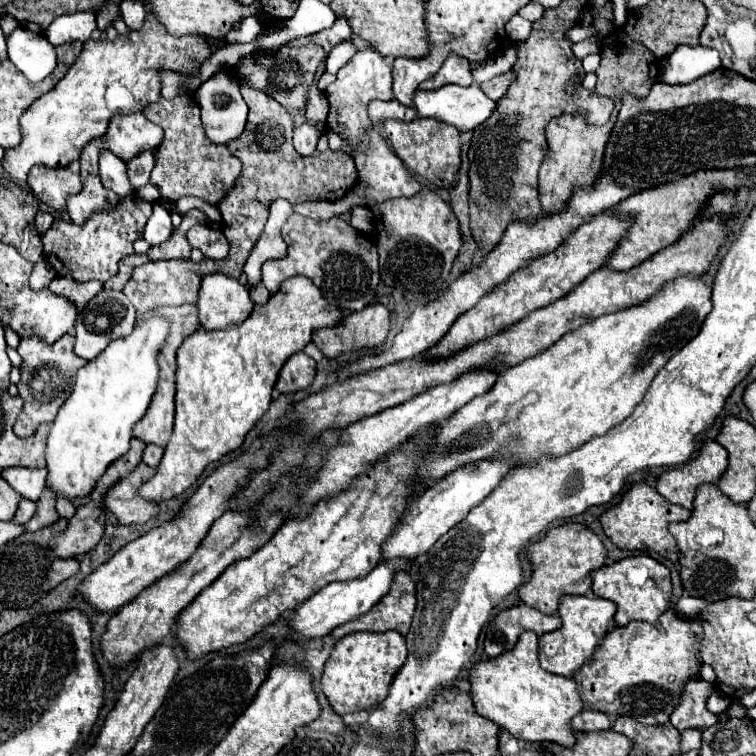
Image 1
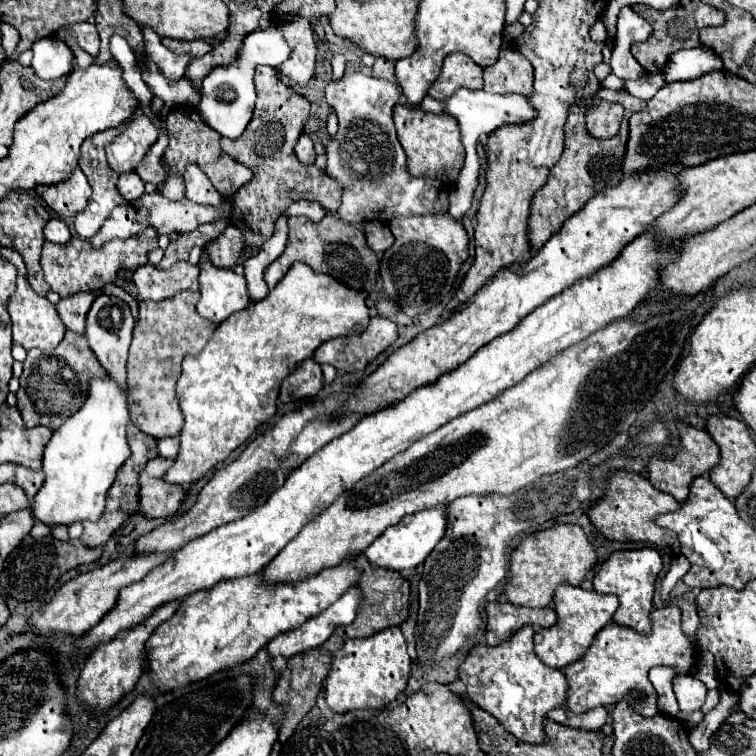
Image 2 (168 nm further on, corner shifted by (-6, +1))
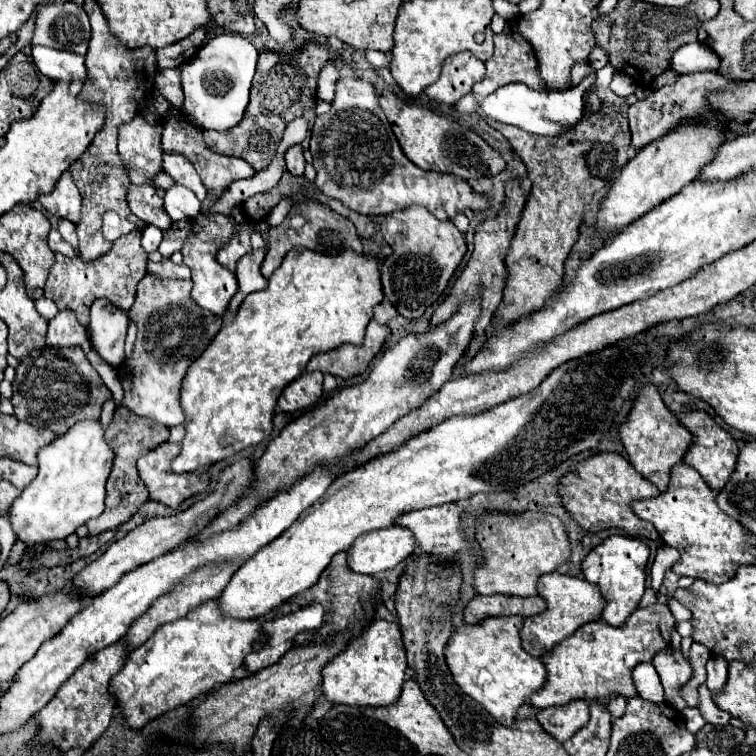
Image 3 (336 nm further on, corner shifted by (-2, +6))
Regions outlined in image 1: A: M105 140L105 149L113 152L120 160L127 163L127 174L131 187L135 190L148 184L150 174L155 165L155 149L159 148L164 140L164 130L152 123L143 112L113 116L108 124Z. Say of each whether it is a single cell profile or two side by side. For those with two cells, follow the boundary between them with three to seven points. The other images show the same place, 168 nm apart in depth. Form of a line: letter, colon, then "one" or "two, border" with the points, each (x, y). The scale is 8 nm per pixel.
A: two, border (154, 149), (144, 150), (126, 162)

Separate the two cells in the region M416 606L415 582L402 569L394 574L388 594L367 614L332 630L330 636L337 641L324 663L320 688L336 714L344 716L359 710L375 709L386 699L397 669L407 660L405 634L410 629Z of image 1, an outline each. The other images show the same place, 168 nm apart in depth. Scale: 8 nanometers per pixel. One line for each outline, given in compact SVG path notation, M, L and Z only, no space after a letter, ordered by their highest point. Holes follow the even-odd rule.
M398 571L394 574L393 585L388 594L378 601L373 608L351 620L347 624L337 626L330 636L334 640L347 634L357 632L387 632L394 630L405 635L410 629L413 614L416 610L416 585L408 572Z
M357 632L336 641L324 663L320 688L336 714L375 709L387 697L397 669L407 660L405 635L387 632Z

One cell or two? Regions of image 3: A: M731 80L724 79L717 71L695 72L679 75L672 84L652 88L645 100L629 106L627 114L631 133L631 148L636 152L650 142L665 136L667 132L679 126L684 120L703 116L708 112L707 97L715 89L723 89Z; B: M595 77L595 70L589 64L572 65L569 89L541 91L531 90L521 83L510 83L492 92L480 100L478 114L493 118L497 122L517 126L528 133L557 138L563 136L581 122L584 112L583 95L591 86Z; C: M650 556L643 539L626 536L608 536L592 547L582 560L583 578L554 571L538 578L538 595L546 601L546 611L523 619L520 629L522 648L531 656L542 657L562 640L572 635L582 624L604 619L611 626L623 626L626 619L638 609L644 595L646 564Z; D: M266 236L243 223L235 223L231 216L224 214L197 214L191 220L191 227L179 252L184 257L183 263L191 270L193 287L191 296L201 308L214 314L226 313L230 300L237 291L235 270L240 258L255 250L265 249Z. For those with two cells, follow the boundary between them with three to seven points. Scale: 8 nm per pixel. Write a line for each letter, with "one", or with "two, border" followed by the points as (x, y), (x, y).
A: one
B: two, border (594, 73), (581, 81), (569, 89)
C: two, border (584, 579), (594, 584), (603, 597), (604, 604), (601, 609), (601, 618)
D: two, border (238, 224), (233, 235), (216, 254), (217, 261), (234, 273)

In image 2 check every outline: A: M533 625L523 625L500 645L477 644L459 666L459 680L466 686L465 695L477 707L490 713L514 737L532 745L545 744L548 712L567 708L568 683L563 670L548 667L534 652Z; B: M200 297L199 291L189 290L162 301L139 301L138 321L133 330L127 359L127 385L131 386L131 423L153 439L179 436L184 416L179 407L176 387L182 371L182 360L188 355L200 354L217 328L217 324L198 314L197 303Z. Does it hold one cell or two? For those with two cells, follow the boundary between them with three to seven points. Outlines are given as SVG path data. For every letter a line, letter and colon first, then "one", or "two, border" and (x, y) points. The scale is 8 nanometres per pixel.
A: one
B: one

